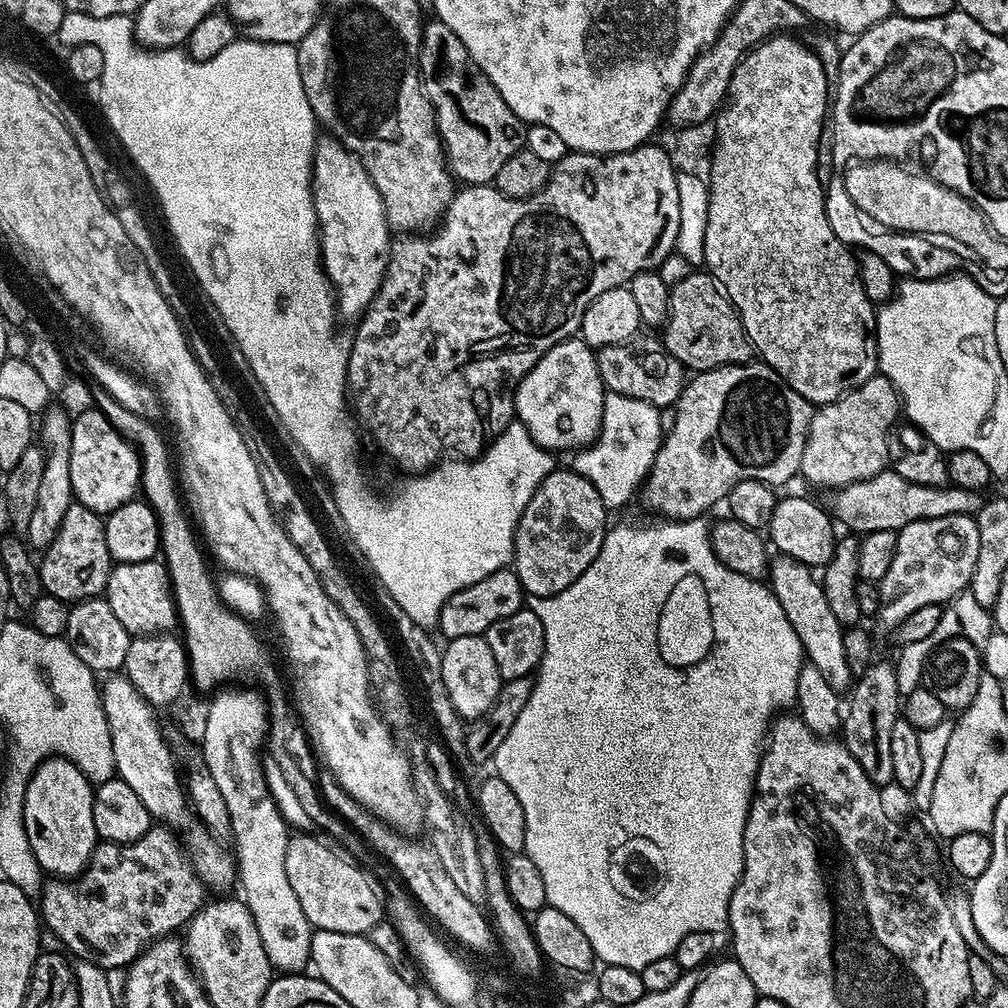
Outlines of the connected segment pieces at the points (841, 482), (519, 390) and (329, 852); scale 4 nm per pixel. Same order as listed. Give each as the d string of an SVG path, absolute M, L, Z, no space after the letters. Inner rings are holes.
M877 374L856 385L834 402L819 405L808 424L808 437L799 475L831 490L869 480L888 464L888 434L897 423L898 393L889 380Z
M569 338L556 344L540 356L539 362L519 381L512 397L515 417L523 424L540 448L551 452L574 448L578 450L592 444L602 426L603 402L606 389L597 368L595 351L580 338Z
M293 835L288 842L286 876L290 878L290 886L294 886L294 894L298 894L298 902L302 902L302 914L306 914L316 930L355 936L371 933L372 927L381 923L386 912L381 893L378 888L376 893L371 878L360 869L363 867L351 855L324 840L316 836Z

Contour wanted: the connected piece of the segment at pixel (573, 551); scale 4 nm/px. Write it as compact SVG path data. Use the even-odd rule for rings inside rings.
M554 470L547 476L540 483L540 489L533 494L532 500L520 516L520 525L516 527L514 571L525 593L529 597L543 598L556 596L571 586L591 566L594 558L598 558L604 545L604 533L610 527L608 516L609 509L604 507L598 490L594 490L594 486L585 476L580 476L573 470Z

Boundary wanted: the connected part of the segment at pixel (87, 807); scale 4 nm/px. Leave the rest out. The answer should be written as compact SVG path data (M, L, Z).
M53 755L47 760L40 761L32 775L28 777L24 795L26 834L30 838L30 850L45 873L52 872L48 874L56 878L75 878L88 867L98 843L94 826L93 795L93 785L84 777L82 769L62 756Z

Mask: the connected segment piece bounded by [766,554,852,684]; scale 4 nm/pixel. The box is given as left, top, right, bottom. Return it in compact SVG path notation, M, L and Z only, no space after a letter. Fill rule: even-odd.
M780 554L771 561L766 576L773 594L782 606L784 616L798 634L807 663L813 664L827 680L840 680L850 684L852 673L846 662L846 650L842 650L842 627L826 602L817 573L812 572L815 571L809 565L798 562L793 556Z

